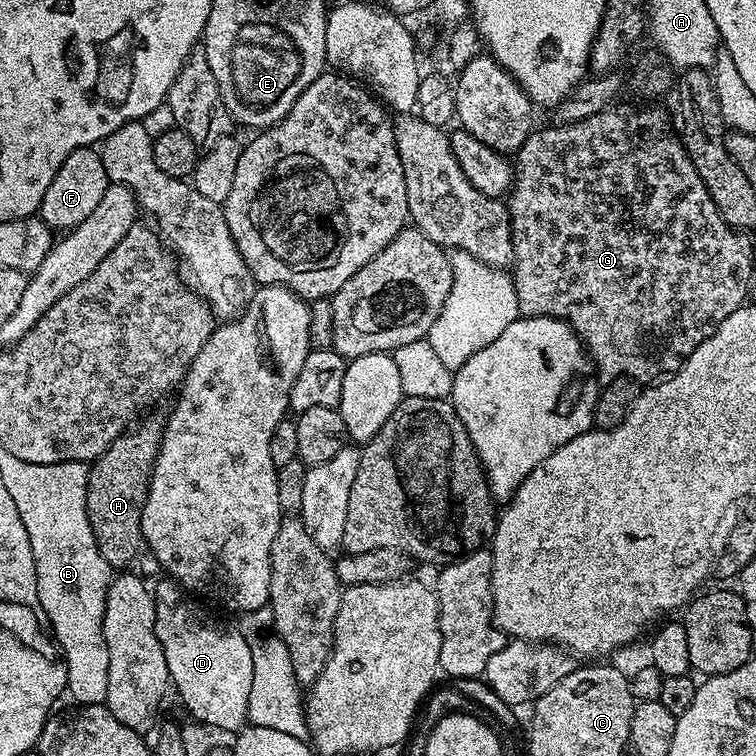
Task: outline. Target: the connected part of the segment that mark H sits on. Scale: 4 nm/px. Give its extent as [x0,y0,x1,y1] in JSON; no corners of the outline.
[86,410,165,570]

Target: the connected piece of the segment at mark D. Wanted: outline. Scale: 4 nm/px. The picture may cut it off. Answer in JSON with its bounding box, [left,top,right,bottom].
[153,578,254,732]

